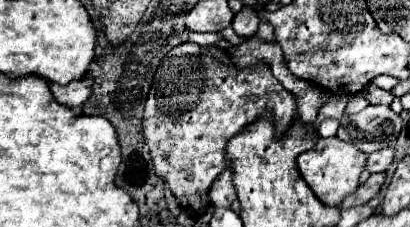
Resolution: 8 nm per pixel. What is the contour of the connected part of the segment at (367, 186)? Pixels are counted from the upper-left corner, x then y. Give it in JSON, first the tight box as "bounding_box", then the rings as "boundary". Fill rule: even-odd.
{"bounding_box":[338,173,384,209],"boundary":[[[376,173],[376,175],[370,175],[370,179],[364,183],[364,185],[360,185],[358,189],[356,189],[356,193],[352,193],[348,199],[344,199],[338,207],[340,209],[350,209],[350,207],[358,207],[358,205],[364,205],[364,203],[368,203],[378,191],[380,191],[380,187],[382,187],[382,183],[384,183],[384,173]]]}

